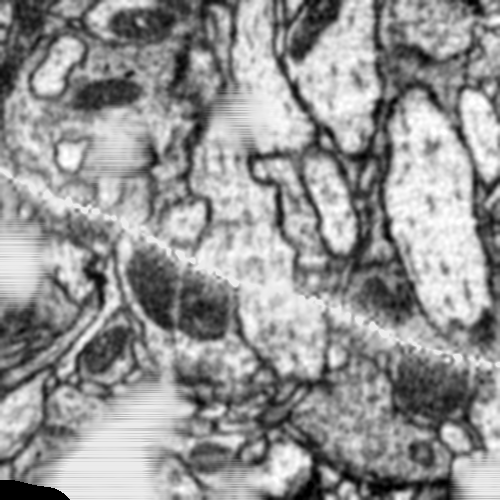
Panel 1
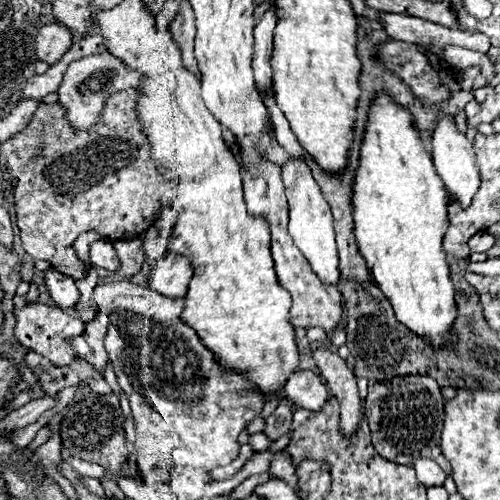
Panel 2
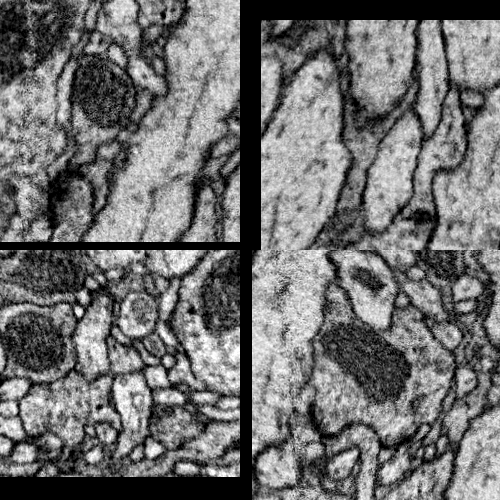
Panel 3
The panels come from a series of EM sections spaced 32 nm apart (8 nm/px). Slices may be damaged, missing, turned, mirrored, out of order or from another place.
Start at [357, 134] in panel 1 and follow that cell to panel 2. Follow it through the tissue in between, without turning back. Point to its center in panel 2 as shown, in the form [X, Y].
[312, 68]

